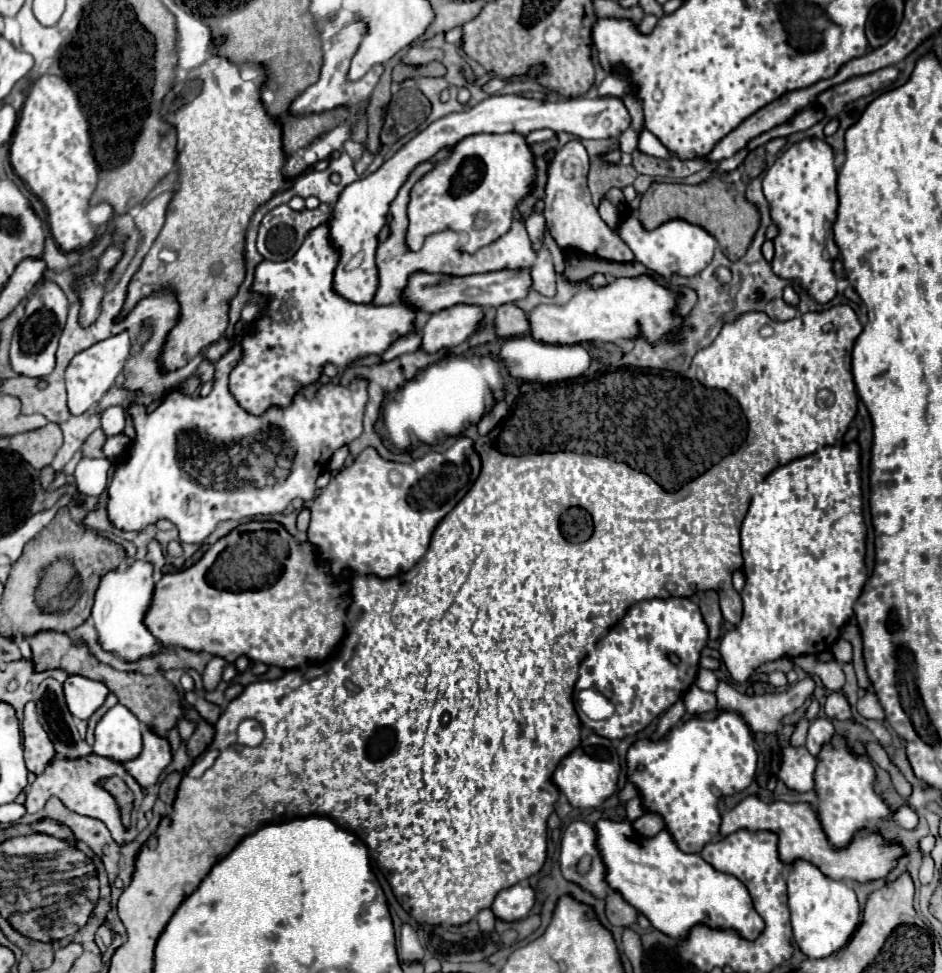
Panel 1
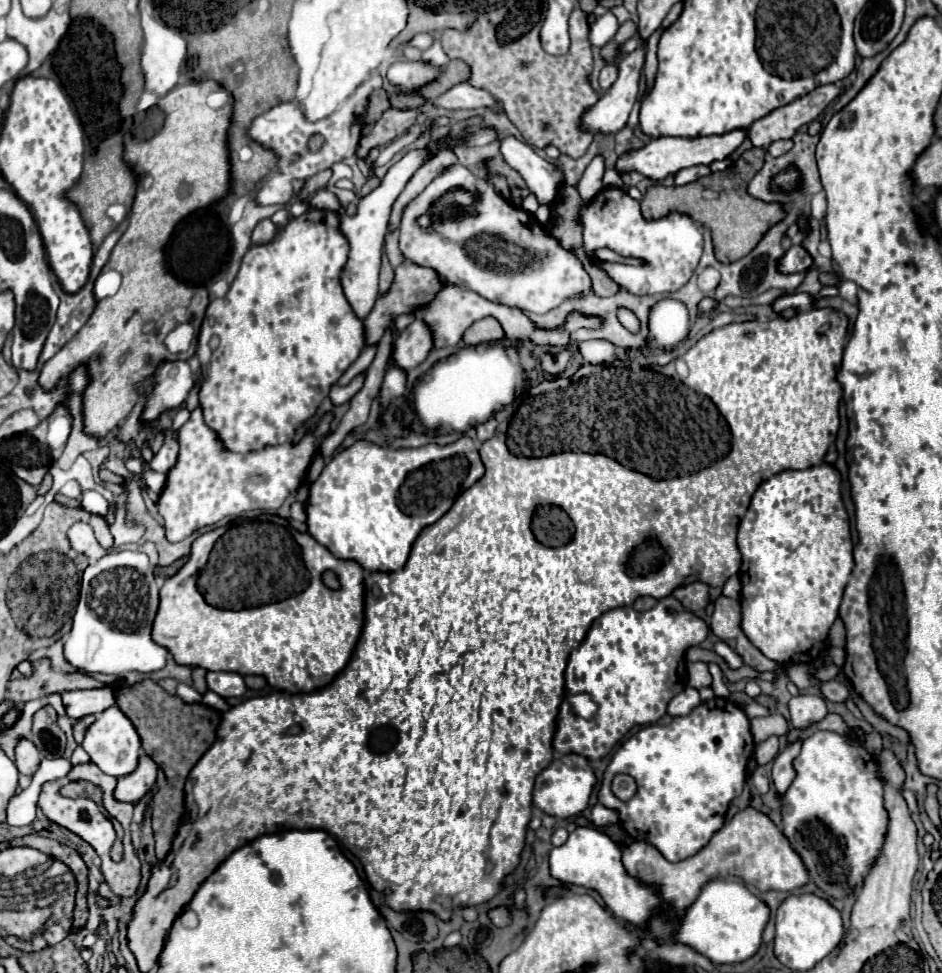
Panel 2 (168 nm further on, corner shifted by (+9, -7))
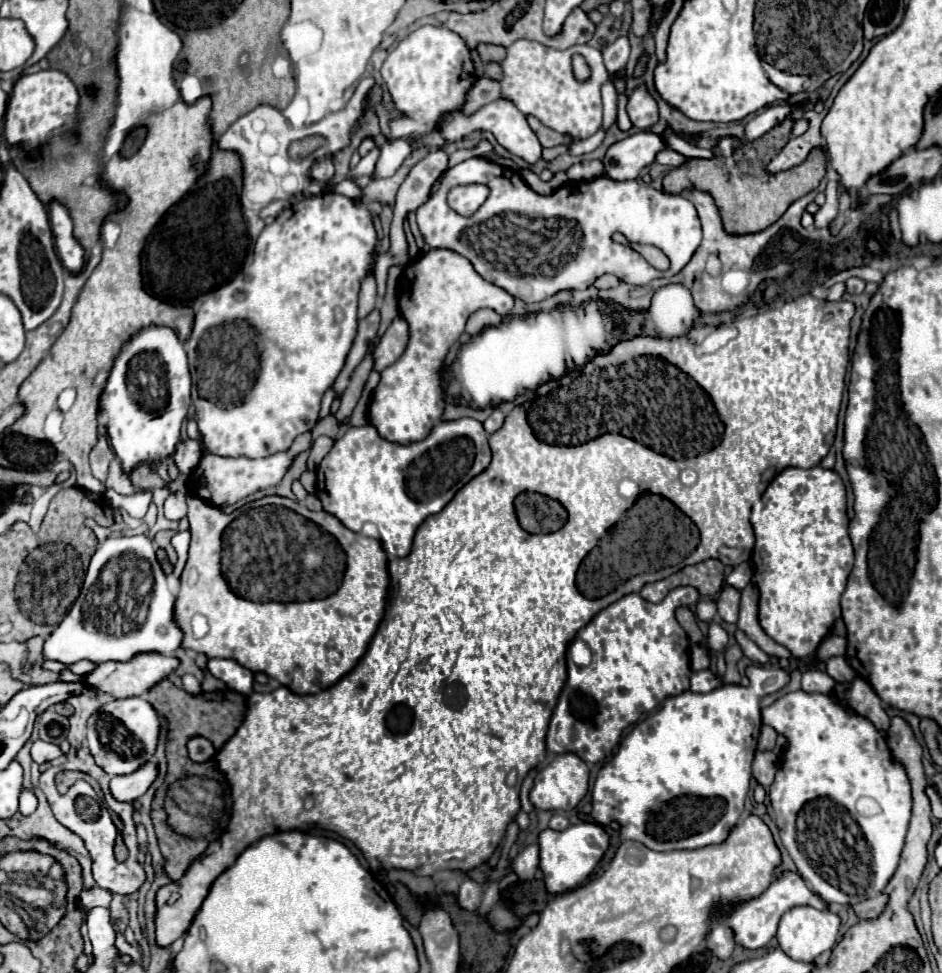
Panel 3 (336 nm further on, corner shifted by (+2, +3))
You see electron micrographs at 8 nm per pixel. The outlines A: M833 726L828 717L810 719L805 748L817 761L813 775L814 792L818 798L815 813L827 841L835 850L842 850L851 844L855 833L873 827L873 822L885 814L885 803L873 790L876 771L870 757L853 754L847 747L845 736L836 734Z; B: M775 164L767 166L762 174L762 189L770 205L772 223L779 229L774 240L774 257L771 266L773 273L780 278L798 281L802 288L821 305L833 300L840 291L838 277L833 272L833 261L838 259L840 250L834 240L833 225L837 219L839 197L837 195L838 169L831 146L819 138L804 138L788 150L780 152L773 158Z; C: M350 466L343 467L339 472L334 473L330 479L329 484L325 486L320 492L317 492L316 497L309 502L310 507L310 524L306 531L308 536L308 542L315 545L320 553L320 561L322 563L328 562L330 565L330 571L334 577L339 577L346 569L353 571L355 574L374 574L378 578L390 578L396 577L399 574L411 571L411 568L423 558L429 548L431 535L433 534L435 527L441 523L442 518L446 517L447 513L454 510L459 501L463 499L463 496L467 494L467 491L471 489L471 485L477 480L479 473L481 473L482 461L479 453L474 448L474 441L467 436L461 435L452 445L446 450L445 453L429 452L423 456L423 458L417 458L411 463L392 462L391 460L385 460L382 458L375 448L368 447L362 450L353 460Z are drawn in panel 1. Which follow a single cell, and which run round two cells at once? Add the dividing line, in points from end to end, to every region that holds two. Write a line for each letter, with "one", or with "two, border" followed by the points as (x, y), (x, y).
A: two, border (835, 734), (820, 748), (816, 757)
B: one
C: one

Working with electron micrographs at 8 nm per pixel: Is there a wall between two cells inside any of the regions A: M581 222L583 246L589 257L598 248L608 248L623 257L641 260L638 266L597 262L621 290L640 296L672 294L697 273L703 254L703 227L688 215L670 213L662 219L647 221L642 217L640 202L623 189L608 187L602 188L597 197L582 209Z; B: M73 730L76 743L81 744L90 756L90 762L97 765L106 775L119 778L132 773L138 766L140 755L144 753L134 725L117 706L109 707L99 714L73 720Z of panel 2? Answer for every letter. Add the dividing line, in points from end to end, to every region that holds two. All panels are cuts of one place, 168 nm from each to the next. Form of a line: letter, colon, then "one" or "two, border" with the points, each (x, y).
A: one
B: two, border (95, 714), (94, 719), (85, 730), (81, 744)

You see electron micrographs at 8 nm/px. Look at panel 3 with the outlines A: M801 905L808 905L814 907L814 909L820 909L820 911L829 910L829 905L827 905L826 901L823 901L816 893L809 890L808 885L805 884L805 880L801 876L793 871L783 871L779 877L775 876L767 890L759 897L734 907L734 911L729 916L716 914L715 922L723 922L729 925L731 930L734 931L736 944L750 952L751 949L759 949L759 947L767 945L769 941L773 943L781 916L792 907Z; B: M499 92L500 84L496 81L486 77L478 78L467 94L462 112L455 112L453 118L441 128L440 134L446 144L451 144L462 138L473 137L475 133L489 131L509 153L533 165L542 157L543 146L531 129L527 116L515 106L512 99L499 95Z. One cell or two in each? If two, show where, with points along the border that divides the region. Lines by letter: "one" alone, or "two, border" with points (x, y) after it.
A: one
B: two, border (499, 95), (472, 112), (461, 113)

